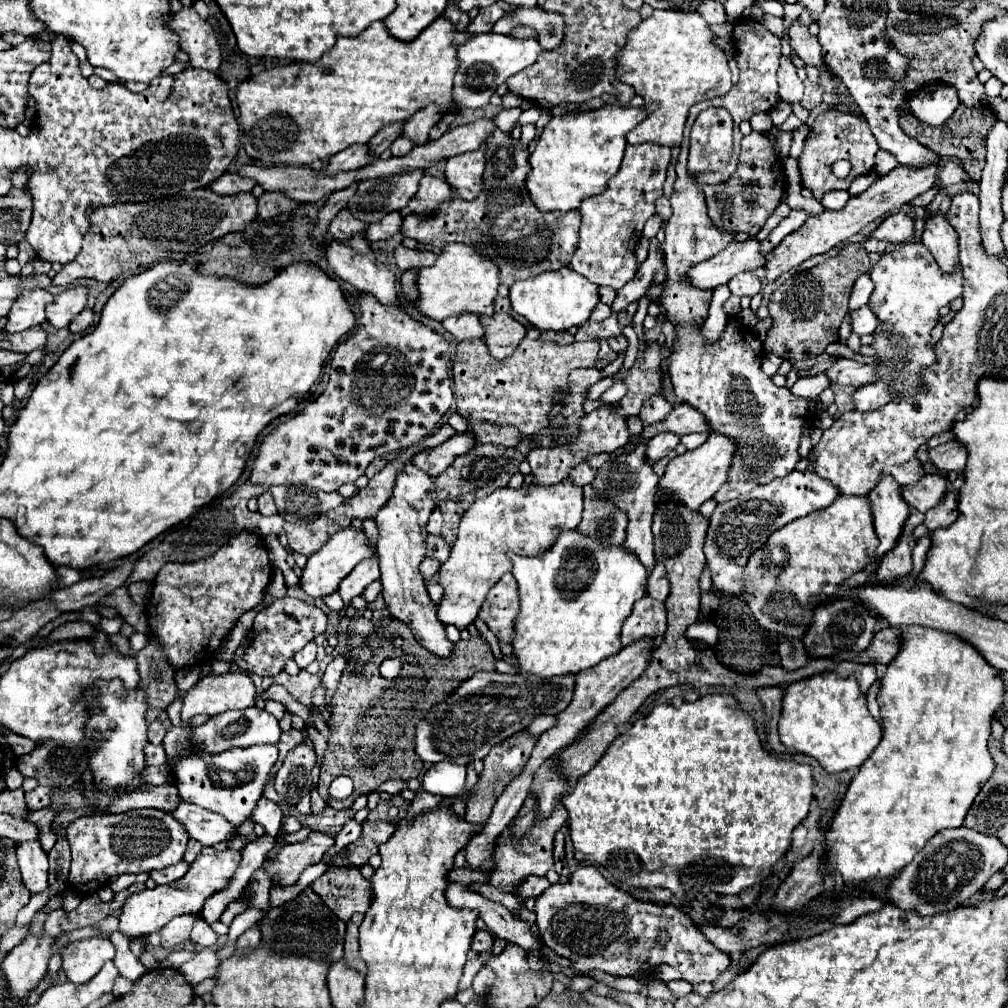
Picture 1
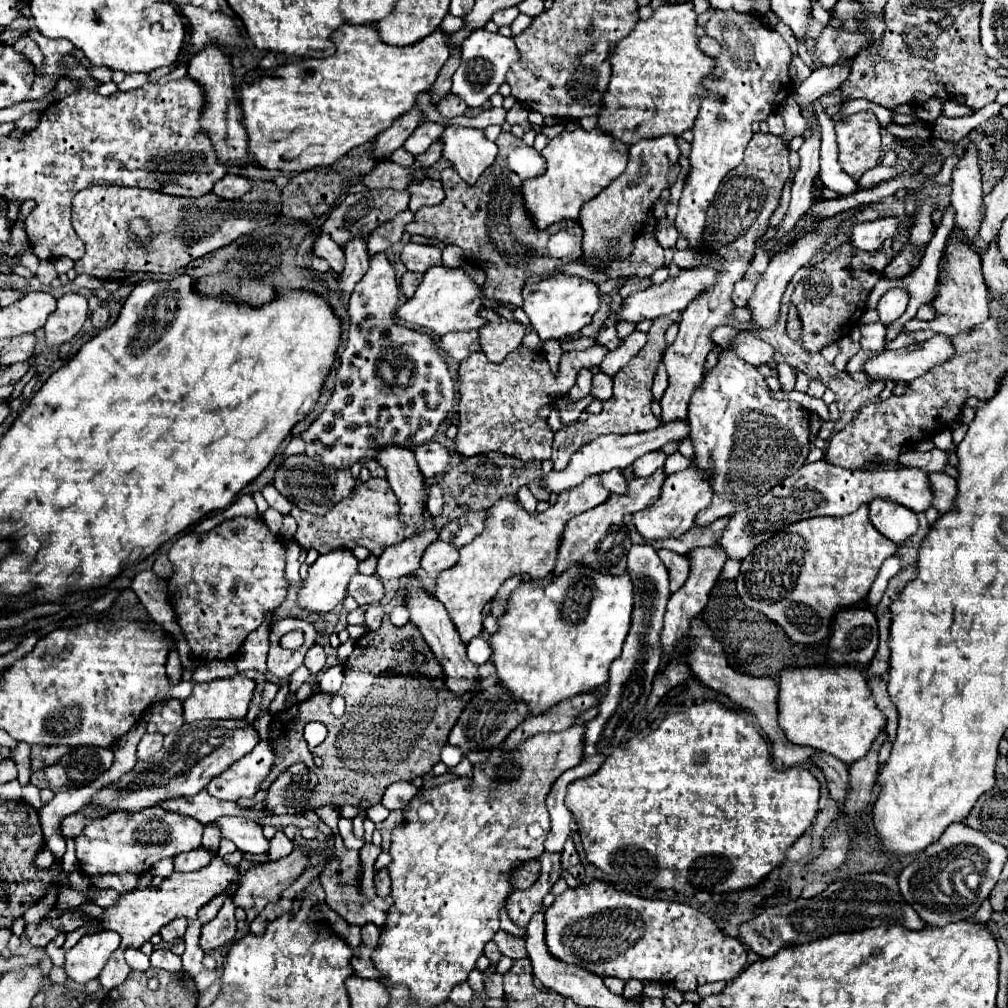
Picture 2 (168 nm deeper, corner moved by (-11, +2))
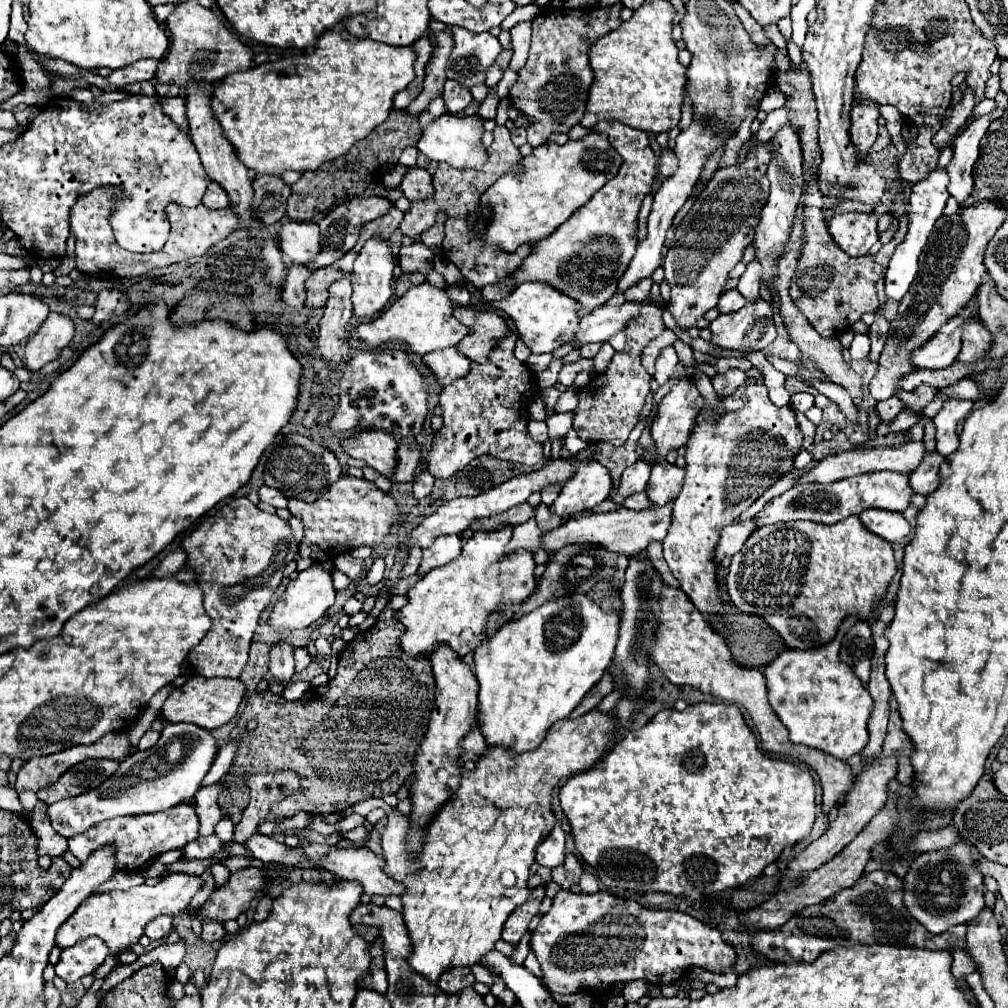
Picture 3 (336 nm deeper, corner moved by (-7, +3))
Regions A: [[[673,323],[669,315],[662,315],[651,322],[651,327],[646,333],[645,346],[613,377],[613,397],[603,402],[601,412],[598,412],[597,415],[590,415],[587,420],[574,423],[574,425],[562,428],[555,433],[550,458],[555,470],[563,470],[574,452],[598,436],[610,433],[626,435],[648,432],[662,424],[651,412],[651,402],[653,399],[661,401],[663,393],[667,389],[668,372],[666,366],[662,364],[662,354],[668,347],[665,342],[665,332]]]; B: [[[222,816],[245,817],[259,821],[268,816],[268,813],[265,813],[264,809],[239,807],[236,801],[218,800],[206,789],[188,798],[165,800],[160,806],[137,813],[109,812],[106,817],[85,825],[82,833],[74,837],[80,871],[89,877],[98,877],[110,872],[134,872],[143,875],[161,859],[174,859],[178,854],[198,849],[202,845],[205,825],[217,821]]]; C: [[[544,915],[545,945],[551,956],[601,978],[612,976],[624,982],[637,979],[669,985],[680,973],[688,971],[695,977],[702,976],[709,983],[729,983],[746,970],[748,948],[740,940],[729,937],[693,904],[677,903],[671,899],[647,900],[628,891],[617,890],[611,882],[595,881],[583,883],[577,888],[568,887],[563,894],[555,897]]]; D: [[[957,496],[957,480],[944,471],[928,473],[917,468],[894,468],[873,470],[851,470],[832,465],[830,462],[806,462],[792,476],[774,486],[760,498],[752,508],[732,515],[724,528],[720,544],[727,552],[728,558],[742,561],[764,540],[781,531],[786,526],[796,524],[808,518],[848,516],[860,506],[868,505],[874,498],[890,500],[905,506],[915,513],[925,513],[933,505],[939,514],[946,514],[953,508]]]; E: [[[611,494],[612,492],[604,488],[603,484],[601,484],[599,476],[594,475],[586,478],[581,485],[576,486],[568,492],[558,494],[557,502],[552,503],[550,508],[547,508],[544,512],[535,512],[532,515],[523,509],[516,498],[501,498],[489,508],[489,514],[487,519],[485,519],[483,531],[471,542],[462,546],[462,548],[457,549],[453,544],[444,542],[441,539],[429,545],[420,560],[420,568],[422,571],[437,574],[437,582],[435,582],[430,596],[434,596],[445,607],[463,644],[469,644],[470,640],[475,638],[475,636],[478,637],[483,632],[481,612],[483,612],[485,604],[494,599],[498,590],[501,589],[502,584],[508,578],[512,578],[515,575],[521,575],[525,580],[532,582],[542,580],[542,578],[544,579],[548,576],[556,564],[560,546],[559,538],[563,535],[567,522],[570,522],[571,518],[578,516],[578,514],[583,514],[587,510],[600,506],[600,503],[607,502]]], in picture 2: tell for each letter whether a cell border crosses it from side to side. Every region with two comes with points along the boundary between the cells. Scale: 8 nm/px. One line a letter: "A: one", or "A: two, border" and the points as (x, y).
A: two, border (661, 363), (656, 367), (653, 374), (651, 393), (654, 398)
B: two, border (159, 807), (193, 817), (204, 825)
C: one
D: two, border (928, 473), (927, 479), (932, 504)
E: two, border (460, 549), (456, 564), (436, 573)

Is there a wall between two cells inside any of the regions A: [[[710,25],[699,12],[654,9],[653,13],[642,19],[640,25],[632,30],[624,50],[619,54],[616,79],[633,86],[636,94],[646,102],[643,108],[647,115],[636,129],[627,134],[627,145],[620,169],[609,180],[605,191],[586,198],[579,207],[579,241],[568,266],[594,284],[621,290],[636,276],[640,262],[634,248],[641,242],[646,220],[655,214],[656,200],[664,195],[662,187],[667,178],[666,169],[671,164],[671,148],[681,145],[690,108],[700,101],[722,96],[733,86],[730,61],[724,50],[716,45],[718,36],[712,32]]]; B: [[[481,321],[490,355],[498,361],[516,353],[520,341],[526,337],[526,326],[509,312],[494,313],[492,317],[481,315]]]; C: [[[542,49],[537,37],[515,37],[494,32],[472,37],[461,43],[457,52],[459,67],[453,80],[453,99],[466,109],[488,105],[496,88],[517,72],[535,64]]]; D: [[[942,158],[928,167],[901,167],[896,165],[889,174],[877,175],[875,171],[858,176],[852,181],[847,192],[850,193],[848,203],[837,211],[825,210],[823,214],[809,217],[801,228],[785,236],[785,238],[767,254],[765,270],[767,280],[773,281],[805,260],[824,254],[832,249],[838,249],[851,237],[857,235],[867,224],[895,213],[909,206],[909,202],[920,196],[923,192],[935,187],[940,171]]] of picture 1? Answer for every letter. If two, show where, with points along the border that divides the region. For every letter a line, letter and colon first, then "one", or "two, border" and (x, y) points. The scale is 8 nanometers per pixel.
A: two, border (627, 143), (650, 142), (665, 145), (670, 149)
B: one
C: one
D: two, border (879, 175), (867, 188), (859, 193), (850, 195)

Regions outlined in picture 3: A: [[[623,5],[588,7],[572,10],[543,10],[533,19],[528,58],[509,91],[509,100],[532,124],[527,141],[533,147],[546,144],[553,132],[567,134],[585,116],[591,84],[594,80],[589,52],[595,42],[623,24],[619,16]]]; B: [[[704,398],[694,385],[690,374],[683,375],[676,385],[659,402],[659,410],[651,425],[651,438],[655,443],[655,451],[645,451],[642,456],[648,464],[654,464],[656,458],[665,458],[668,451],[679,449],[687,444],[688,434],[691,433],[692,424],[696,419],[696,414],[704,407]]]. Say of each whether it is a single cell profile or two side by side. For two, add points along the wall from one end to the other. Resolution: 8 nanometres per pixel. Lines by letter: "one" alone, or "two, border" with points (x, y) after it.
A: one
B: one

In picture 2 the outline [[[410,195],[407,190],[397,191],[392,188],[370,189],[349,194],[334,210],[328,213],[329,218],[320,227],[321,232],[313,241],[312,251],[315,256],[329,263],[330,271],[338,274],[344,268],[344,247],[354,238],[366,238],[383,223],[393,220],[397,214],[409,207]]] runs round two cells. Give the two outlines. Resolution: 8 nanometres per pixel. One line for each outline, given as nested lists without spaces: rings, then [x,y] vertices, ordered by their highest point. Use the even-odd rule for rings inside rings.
[[[392,188],[370,189],[363,192],[349,194],[334,210],[328,213],[329,218],[320,227],[321,231],[331,236],[340,248],[344,249],[354,238],[366,238],[383,223],[393,220],[397,214],[409,207],[410,195],[407,190],[397,191]]]
[[[319,232],[313,241],[312,251],[315,256],[329,263],[330,271],[338,274],[344,268],[344,249],[340,248],[335,241],[324,232]]]

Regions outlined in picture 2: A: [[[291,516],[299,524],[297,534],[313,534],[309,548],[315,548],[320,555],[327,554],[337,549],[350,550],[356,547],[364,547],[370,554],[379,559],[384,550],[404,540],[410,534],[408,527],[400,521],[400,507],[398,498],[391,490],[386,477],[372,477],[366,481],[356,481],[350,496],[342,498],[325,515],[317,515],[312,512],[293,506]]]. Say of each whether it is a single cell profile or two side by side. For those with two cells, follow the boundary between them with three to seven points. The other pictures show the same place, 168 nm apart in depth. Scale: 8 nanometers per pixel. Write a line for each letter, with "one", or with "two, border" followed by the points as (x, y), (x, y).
A: one

